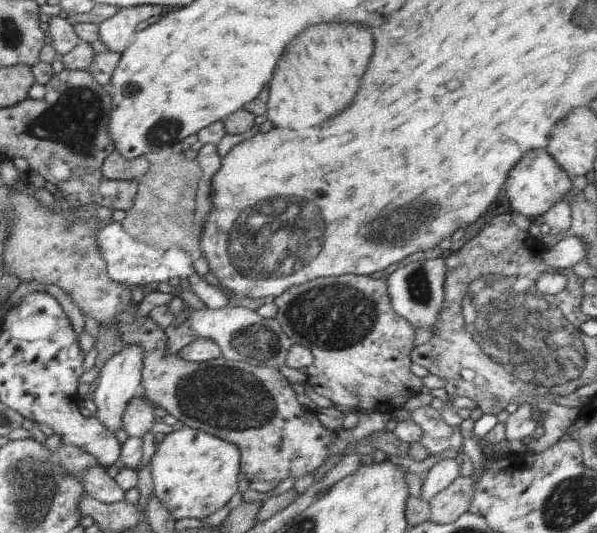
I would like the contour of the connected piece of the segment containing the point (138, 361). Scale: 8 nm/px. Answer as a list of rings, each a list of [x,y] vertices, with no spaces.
[[[123,345],[123,347],[112,357],[109,358],[102,366],[99,372],[98,382],[93,387],[94,404],[98,408],[96,414],[94,414],[98,420],[106,427],[111,433],[116,434],[118,428],[123,428],[122,415],[126,412],[128,404],[132,401],[132,398],[141,391],[141,372],[143,369],[143,350],[140,345]]]

